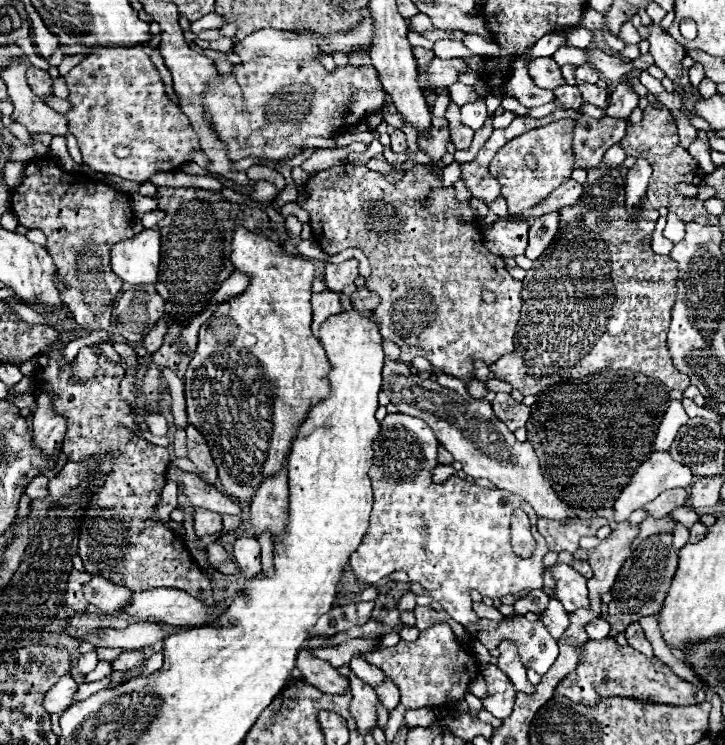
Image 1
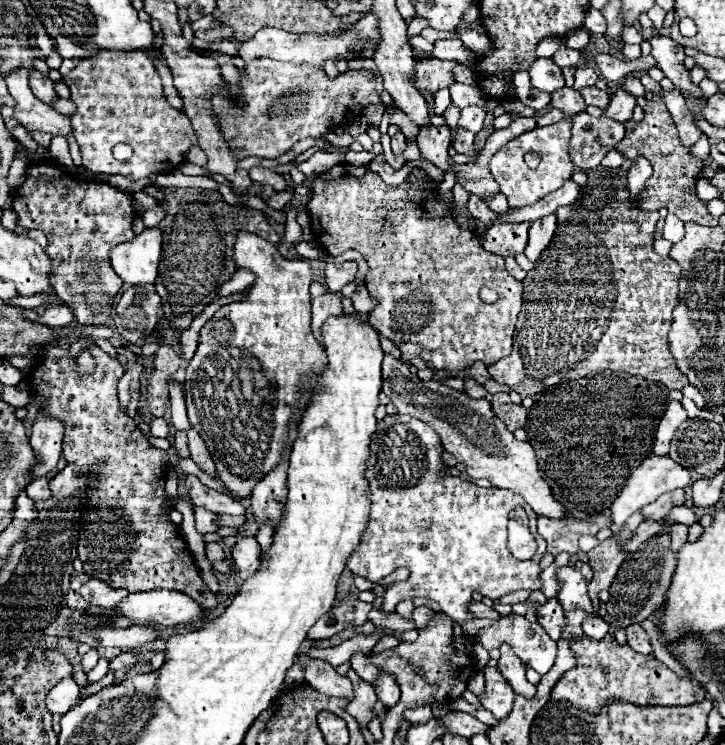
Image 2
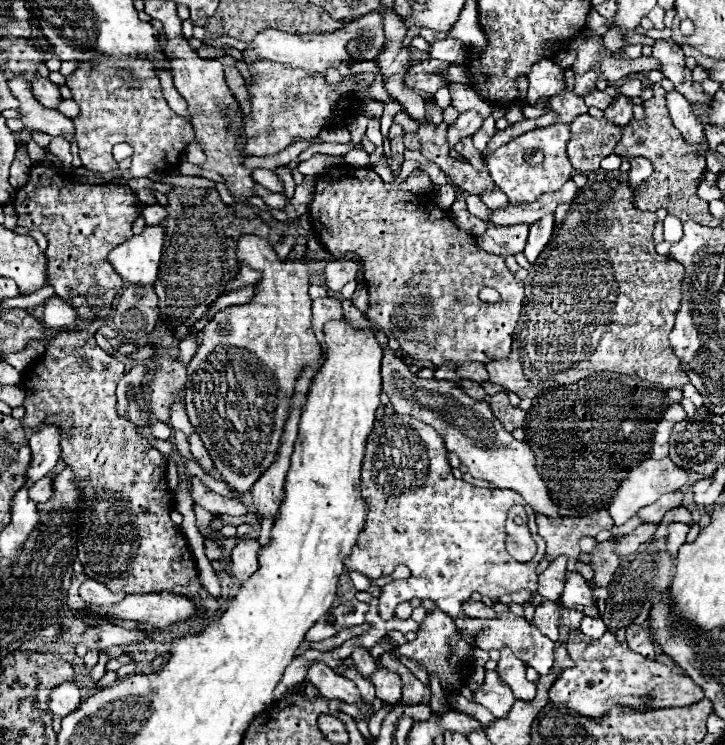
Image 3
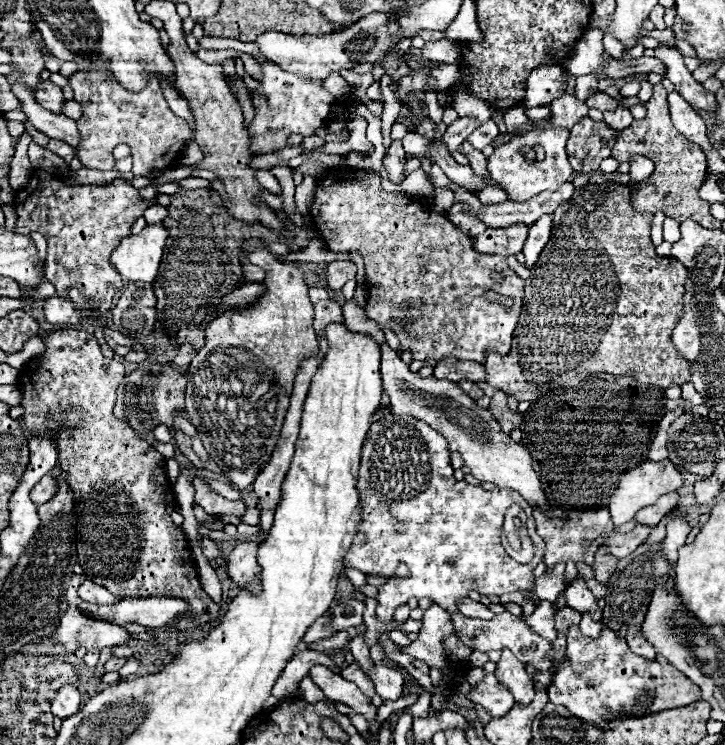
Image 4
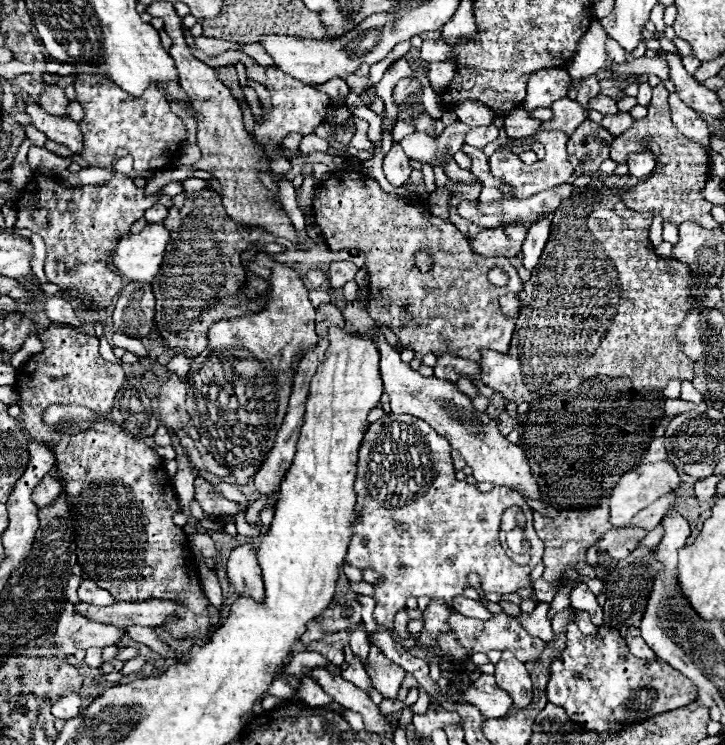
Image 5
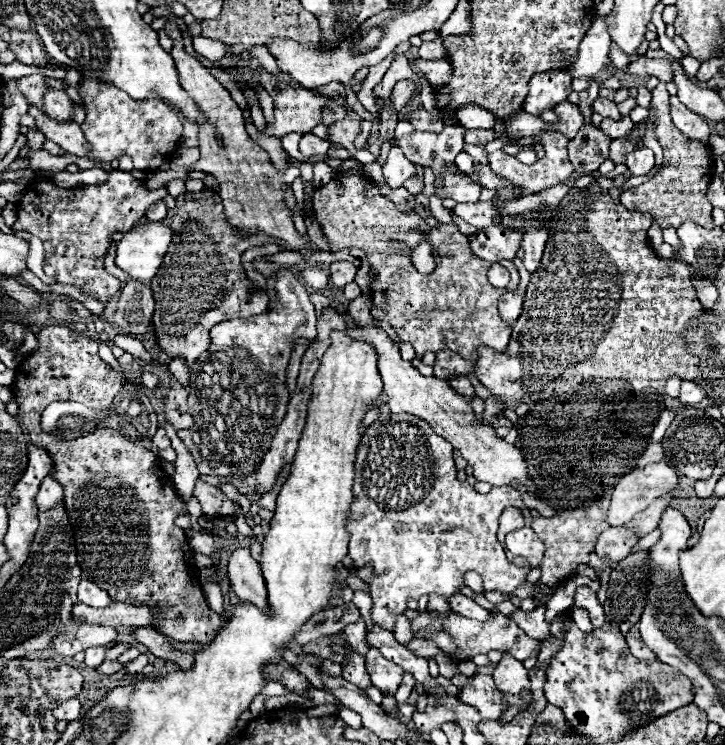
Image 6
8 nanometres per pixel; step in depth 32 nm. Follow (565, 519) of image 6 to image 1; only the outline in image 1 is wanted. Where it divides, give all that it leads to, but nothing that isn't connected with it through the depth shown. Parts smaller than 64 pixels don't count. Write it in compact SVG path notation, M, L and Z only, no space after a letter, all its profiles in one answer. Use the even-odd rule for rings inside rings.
M538 518L537 529L545 538L550 552L576 552L578 540L582 536L594 536L598 528L608 526L606 518L590 518L580 522L550 522L544 518Z

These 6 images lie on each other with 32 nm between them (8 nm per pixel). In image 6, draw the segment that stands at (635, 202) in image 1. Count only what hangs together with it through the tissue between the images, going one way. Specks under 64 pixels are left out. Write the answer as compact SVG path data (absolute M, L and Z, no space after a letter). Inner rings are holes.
M638 146L626 154L626 166L634 176L646 176L654 168L654 152L646 146Z

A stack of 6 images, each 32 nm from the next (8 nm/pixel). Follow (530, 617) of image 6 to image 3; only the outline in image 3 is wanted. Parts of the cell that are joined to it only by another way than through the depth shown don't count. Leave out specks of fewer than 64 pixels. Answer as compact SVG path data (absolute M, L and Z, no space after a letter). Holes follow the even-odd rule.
M544 600L536 612L534 612L534 618L530 620L530 624L538 626L538 630L542 630L542 634L546 634L550 640L558 640L558 616L560 616L560 606L556 602L550 602L550 600Z

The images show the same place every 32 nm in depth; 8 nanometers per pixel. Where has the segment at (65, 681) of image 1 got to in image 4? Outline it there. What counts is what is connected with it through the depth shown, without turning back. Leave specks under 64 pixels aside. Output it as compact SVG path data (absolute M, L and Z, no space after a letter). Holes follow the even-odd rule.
M64 686L52 702L52 714L62 720L68 716L74 716L80 710L80 700L82 696L74 686Z

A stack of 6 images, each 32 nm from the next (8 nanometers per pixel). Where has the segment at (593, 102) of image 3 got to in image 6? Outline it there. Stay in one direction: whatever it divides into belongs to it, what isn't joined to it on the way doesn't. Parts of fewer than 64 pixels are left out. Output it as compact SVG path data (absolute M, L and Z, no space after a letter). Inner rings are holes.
M598 98L598 100L592 104L592 108L594 108L594 112L598 112L602 118L610 118L610 120L620 120L620 118L622 118L620 112L618 112L618 108L616 108L616 104L614 104L612 100L608 100L608 98Z

